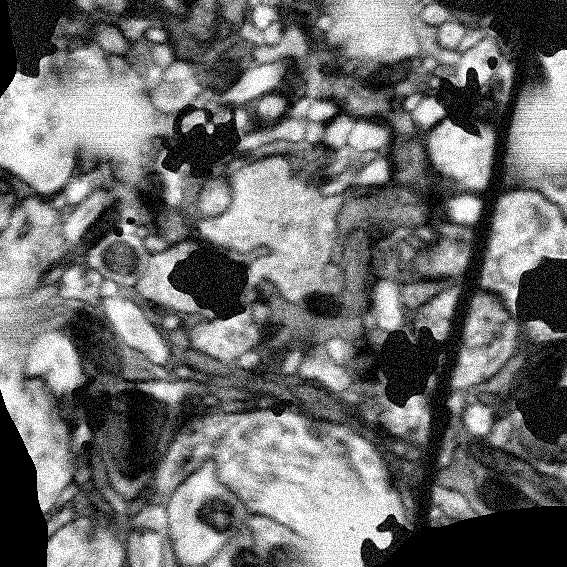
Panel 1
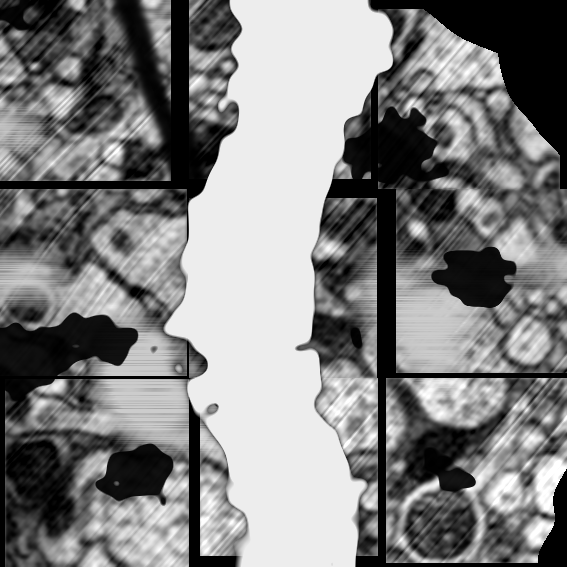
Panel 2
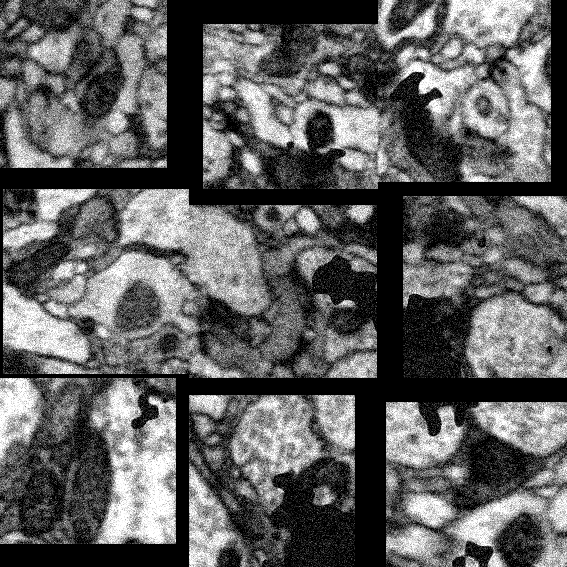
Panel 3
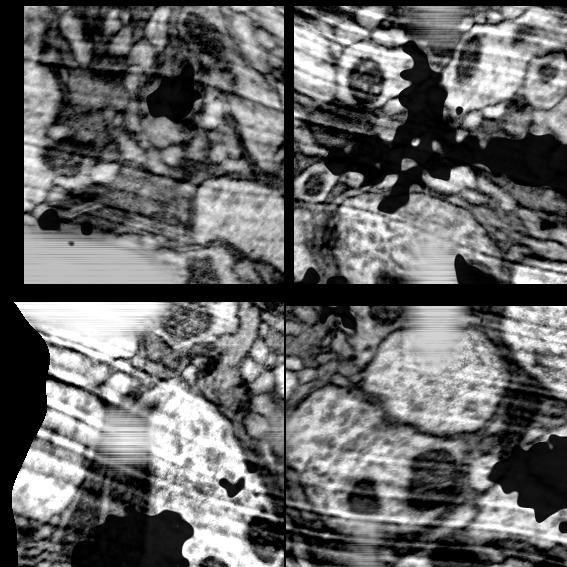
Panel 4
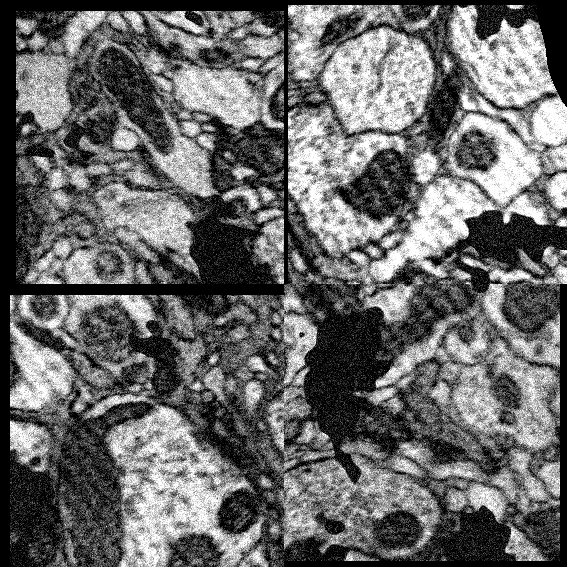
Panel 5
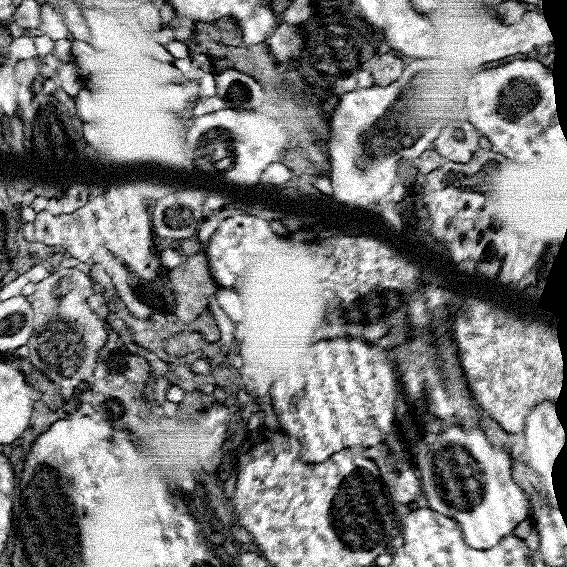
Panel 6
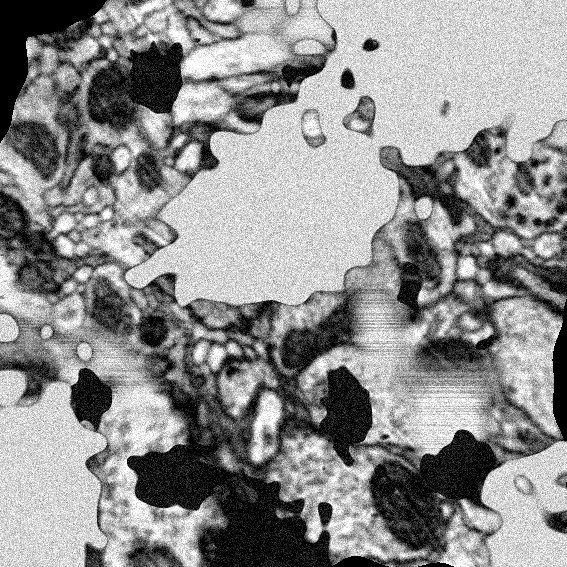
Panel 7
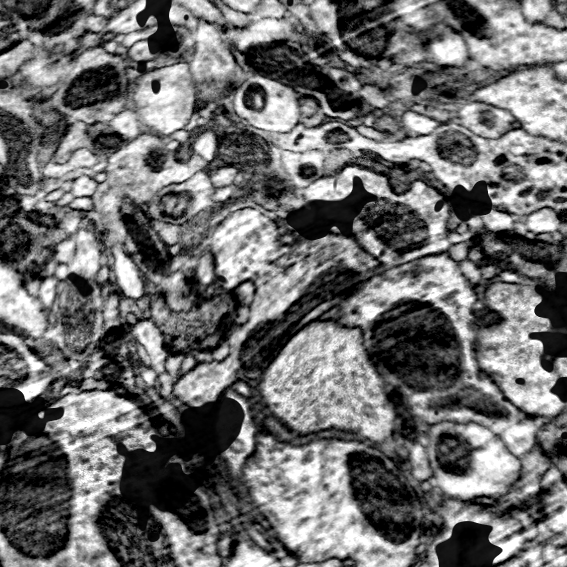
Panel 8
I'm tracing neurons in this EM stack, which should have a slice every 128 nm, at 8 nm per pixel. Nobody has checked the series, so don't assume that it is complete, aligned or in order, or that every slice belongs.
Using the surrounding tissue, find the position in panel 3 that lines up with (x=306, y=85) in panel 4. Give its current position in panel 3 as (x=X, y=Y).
(x=261, y=134)

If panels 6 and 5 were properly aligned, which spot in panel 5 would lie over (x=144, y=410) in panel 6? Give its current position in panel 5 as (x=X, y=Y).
(x=177, y=383)

